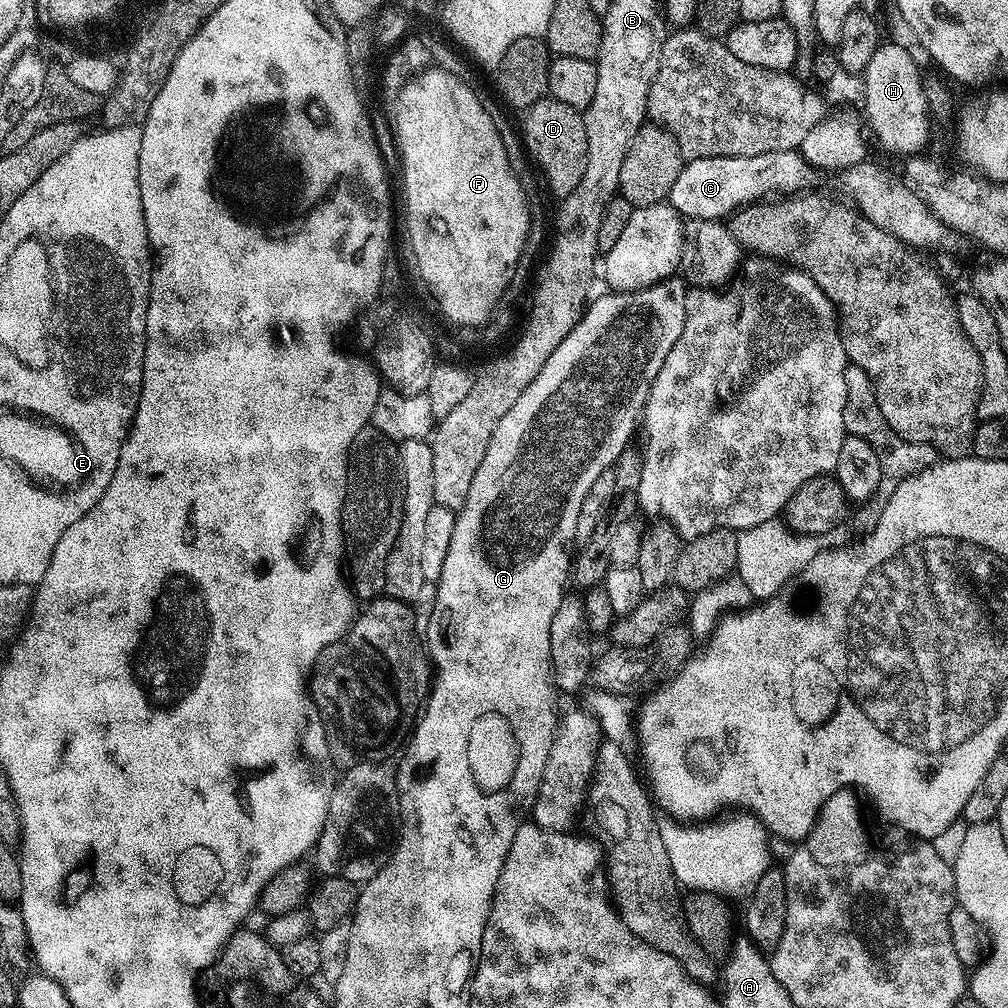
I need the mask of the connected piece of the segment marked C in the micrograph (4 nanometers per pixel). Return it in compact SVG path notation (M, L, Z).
M798 150L694 159L687 161L679 172L667 203L673 204L676 212L687 219L722 220L762 199L807 191L816 175L817 169Z

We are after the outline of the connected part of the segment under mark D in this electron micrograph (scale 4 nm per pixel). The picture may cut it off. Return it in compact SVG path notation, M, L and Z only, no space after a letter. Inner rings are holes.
M545 98L534 102L523 116L522 143L535 167L544 171L547 191L557 198L568 196L582 182L582 174L586 174L586 126L582 113L574 106L566 106L566 102Z

